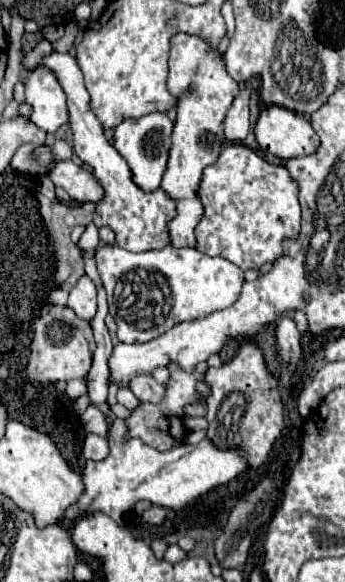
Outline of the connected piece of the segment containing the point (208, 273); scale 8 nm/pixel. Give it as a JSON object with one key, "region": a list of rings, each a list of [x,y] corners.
{"region":[[[103,244],[95,254],[97,270],[101,274],[103,288],[107,292],[109,314],[117,322],[117,338],[119,342],[149,342],[159,334],[167,332],[179,322],[203,318],[215,310],[223,310],[231,306],[243,286],[243,270],[225,258],[211,258],[195,248],[173,248],[165,246],[161,250],[149,252],[129,252],[119,248],[117,244]]]}

